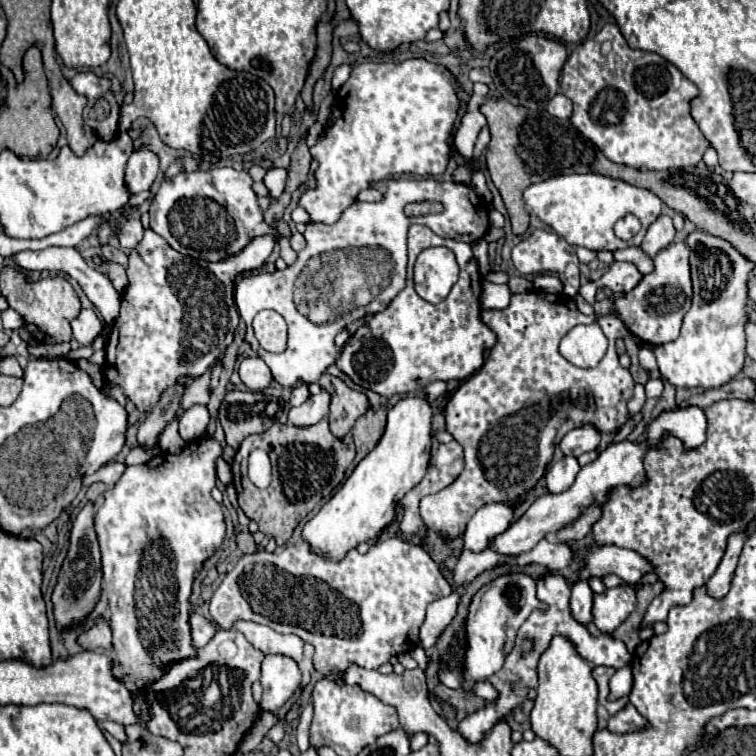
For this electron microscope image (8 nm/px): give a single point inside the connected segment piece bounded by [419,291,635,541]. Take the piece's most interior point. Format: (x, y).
(526, 394)

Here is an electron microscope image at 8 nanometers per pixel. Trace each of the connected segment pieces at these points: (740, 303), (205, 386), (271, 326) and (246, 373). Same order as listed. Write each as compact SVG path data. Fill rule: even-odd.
M699 229L687 235L687 245L691 249L693 305L683 319L681 335L671 343L655 347L657 367L661 379L677 389L719 389L743 369L747 279L753 263L737 253L731 243Z
M209 373L199 377L199 381L193 381L189 385L189 391L183 395L183 409L189 409L193 405L207 405L209 403Z
M261 311L253 319L255 339L265 351L279 353L287 347L287 325L275 311Z
M259 357L243 359L239 365L239 377L251 391L263 391L273 381L271 371L267 369L265 361L259 361Z

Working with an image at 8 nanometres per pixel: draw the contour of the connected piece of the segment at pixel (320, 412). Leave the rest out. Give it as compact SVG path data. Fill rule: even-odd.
M323 389L319 395L311 395L303 405L291 407L289 423L295 427L311 427L327 417L331 395Z

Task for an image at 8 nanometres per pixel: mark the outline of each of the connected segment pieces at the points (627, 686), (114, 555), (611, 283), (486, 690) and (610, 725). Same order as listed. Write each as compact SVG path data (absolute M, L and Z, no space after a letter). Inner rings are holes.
M621 667L613 677L611 677L611 691L609 691L609 701L615 701L619 697L627 697L631 693L631 685L633 685L633 675L629 667Z
M201 437L197 441L189 441L181 453L173 455L173 453L161 453L151 457L151 461L143 463L143 465L131 465L125 469L123 477L105 491L103 495L103 503L97 505L95 511L95 531L99 537L99 545L101 545L101 561L103 561L103 589L107 593L109 599L109 611L111 611L111 631L113 631L113 673L115 677L119 677L119 681L123 681L123 685L127 685L127 689L131 689L131 693L135 693L135 713L139 713L139 717L143 717L143 721L147 721L147 701L143 701L143 697L139 697L139 689L143 689L143 685L147 685L147 681L155 681L155 677L163 677L163 665L167 665L167 661L183 661L183 657L195 657L195 647L191 645L191 625L189 625L189 617L191 617L191 591L193 591L193 581L197 579L203 563L215 555L217 549L221 549L223 539L225 539L225 517L221 511L221 505L211 497L211 489L215 487L215 475L217 475L217 459L223 455L223 447L219 441L215 441L213 437Z
M615 261L613 267L609 267L609 271L603 273L603 277L599 279L601 285L609 287L615 293L627 293L639 281L641 281L641 273L637 271L637 267L633 263L619 263L619 261Z
M481 681L481 683L477 683L477 685L473 687L473 693L479 695L479 697L483 697L483 699L487 699L487 701L493 701L493 699L499 697L497 689L495 689L489 681Z
M627 703L623 709L619 709L619 713L611 715L607 721L607 729L611 733L629 733L629 731L641 729L645 725L647 725L645 719L637 713L637 709L631 703Z

